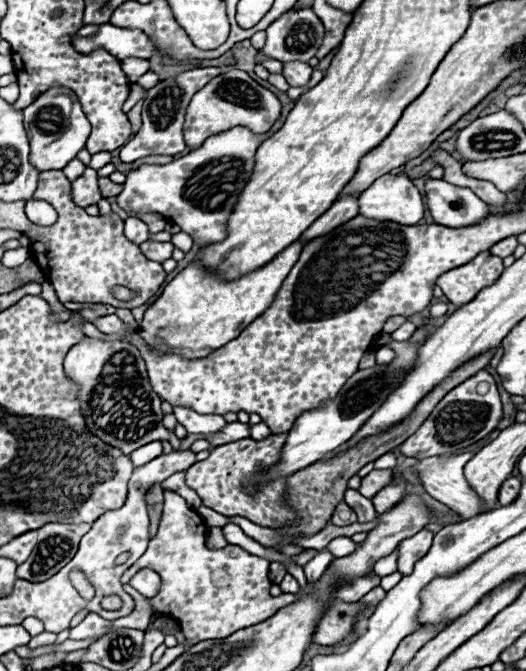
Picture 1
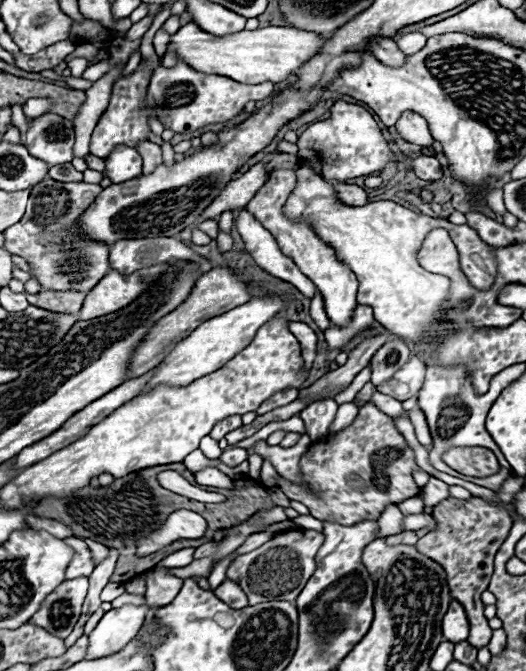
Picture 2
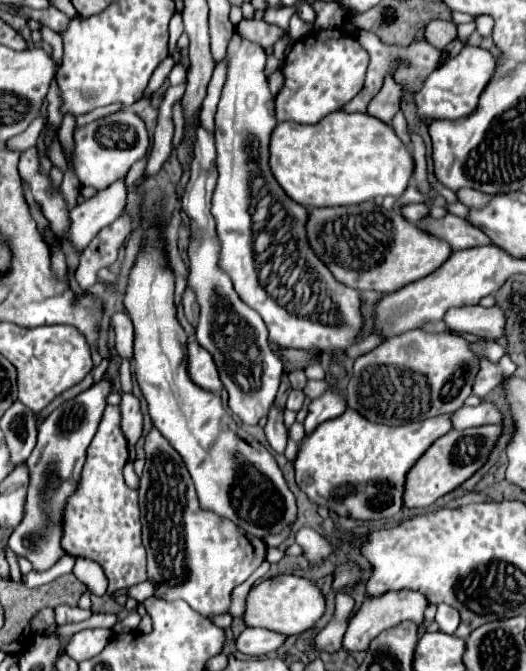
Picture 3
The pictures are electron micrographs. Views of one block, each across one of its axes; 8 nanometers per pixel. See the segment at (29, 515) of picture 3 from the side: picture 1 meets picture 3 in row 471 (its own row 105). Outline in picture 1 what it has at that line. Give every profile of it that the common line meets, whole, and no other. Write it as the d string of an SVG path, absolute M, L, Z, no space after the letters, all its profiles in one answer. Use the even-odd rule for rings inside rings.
M50 88L24 108L24 124L30 138L30 162L38 170L62 170L84 148L90 122L82 112L76 94L70 88Z

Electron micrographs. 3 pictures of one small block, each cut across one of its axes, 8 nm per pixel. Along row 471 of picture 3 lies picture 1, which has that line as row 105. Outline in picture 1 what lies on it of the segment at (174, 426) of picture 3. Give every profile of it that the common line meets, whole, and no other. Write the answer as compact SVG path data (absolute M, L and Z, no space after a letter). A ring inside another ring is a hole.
M230 70L206 84L202 90L194 94L188 104L186 120L184 120L184 138L188 148L200 148L202 142L218 132L224 132L234 126L246 126L252 132L268 132L270 126L280 116L280 102L278 98L254 82L244 70Z

